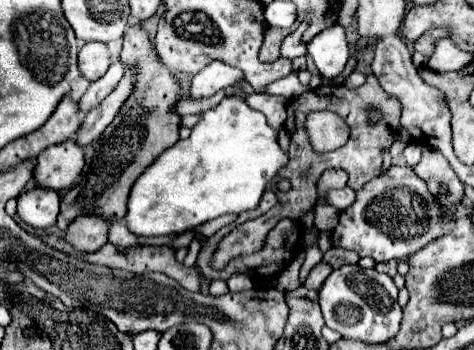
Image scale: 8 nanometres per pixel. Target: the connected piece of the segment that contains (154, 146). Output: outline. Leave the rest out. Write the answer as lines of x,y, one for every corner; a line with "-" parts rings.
131,26
127,30
123,50
121,50
121,60
123,60
125,68
137,68
137,88
135,88
133,96
127,100
125,108
121,108
121,112
115,116
115,120
109,124
109,128
105,128
99,142
95,144
95,158
93,158
93,164
91,164
91,174
85,174
81,186
77,184
73,190
69,190
63,196
61,212
57,216
57,228
61,232
65,232
67,226
77,216
91,214
91,212
105,212
111,206
115,208
113,218
115,220
123,218
125,212
127,212
127,198
129,198
129,192
131,192
135,180
145,172
147,166
151,166
159,158
161,152
165,152
167,148
171,148
179,140
179,116
173,112
173,104
177,102
177,96
179,96
179,82
169,72
169,68
161,66
161,62
157,60
145,28

